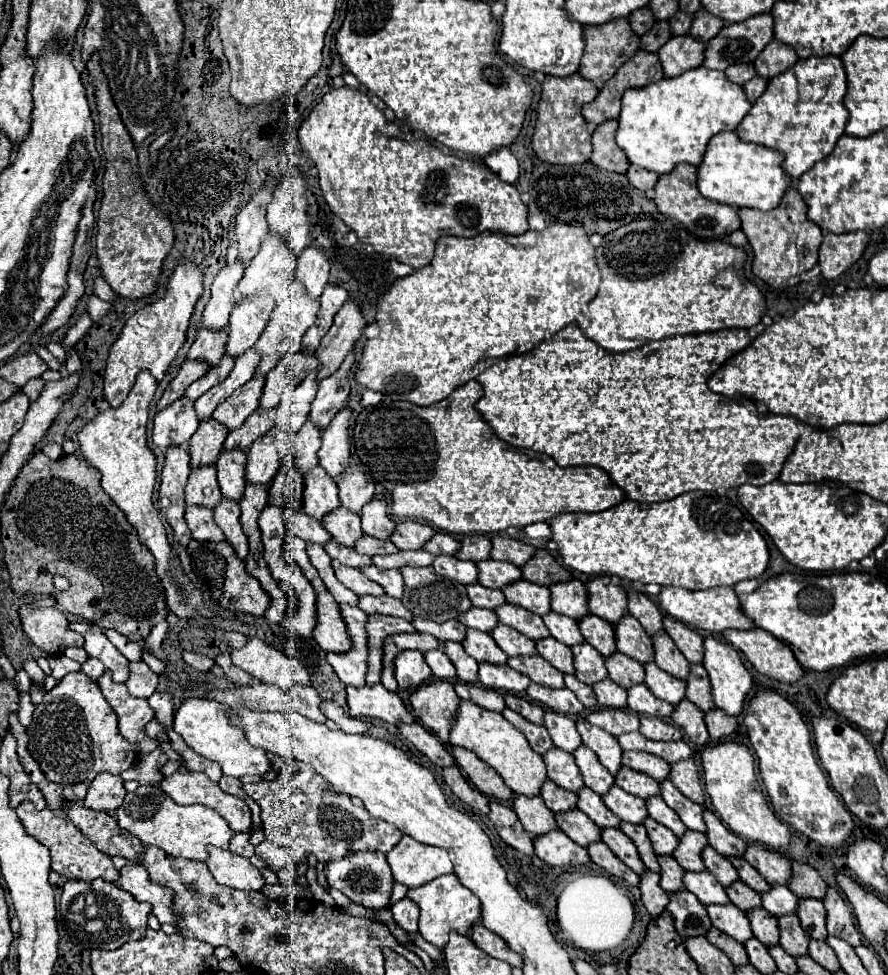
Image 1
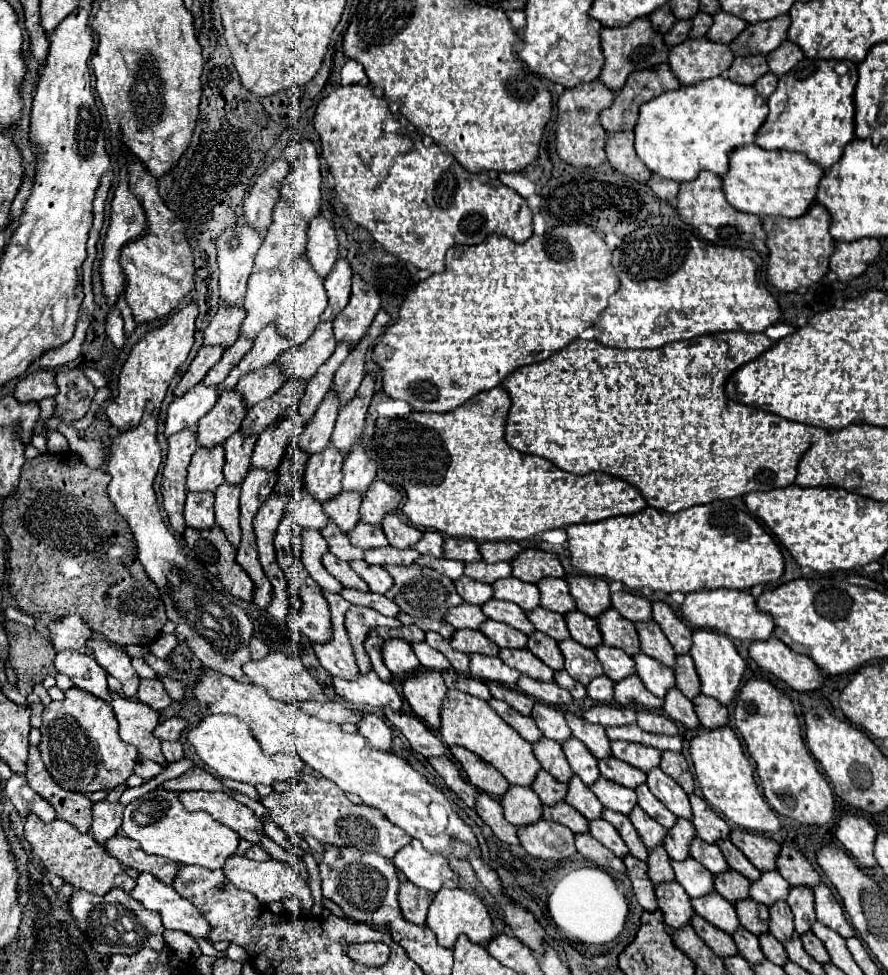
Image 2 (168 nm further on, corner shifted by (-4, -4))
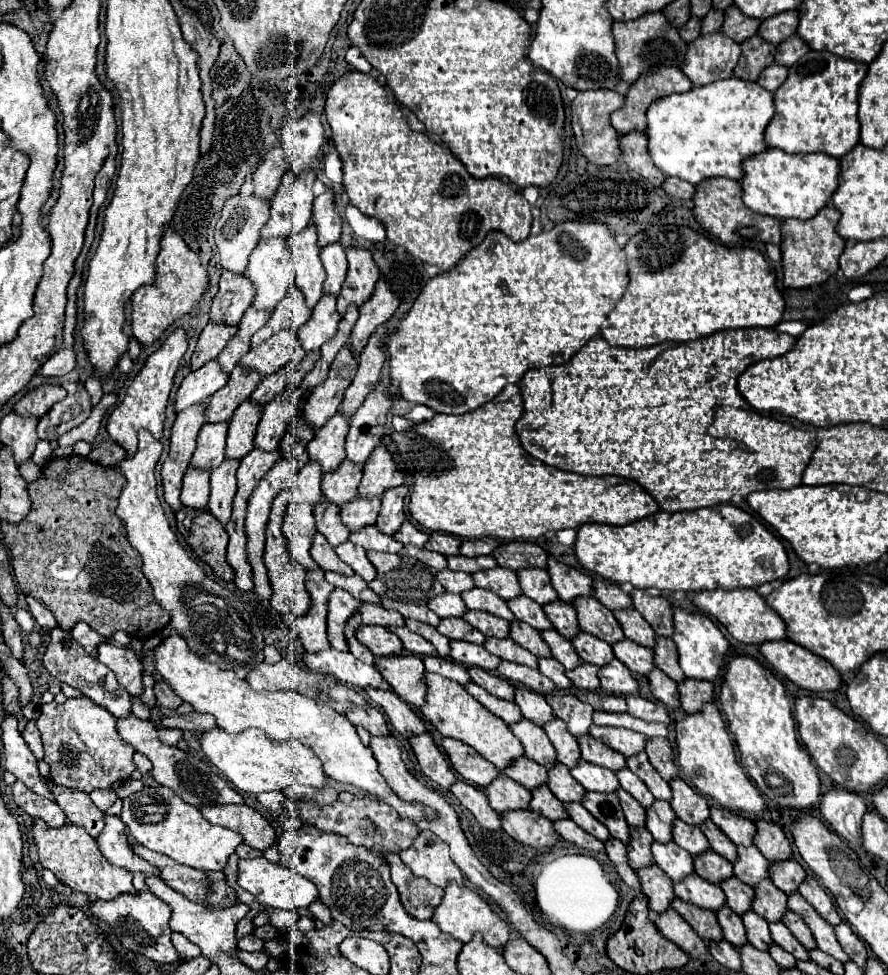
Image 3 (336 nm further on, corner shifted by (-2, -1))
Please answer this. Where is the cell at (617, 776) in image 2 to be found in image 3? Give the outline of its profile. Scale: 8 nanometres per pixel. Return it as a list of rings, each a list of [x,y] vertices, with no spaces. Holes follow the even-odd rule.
[[[579,736],[577,742],[579,742],[581,758],[591,762],[591,764],[597,764],[597,766],[603,766],[603,768],[609,768],[609,770],[621,770],[621,768],[627,766],[623,754],[615,752],[613,748],[605,746],[599,740],[593,740],[591,736]]]

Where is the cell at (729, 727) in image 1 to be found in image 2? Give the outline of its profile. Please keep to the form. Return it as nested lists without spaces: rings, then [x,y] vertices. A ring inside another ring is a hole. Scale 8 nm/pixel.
[[[697,695],[693,699],[693,703],[695,703],[697,717],[699,717],[699,721],[701,721],[701,725],[705,729],[715,729],[715,727],[727,725],[727,721],[729,721],[727,707],[719,705],[719,701],[715,701],[715,699],[707,697],[707,695]]]

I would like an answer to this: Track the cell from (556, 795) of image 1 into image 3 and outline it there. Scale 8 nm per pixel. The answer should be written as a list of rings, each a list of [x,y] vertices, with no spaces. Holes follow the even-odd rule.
[[[527,756],[515,758],[515,760],[505,768],[505,774],[507,774],[509,778],[513,778],[515,782],[527,786],[529,790],[533,790],[533,788],[537,788],[537,786],[541,786],[541,784],[547,782],[547,770],[545,770],[545,766],[533,762],[533,760],[527,758]]]

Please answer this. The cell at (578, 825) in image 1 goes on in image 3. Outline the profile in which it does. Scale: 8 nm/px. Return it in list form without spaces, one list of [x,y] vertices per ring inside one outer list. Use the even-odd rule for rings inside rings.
[[[543,784],[543,786],[537,786],[537,788],[531,792],[529,810],[537,812],[537,814],[541,814],[541,816],[545,816],[545,818],[549,818],[549,820],[567,818],[563,802],[559,802],[545,784]]]

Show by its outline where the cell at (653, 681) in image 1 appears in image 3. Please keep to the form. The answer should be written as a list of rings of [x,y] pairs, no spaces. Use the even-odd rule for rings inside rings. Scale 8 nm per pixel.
[[[619,640],[613,646],[613,654],[617,660],[621,660],[629,670],[639,672],[639,674],[649,674],[649,670],[653,670],[653,650],[633,642],[633,640]]]

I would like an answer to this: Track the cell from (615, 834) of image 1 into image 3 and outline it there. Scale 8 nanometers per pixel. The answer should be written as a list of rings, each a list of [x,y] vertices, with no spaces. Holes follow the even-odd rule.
[[[565,802],[563,806],[565,806],[569,818],[571,818],[579,828],[583,828],[583,830],[589,832],[589,834],[593,834],[593,836],[599,838],[601,842],[605,842],[605,838],[609,838],[609,832],[605,830],[605,826],[603,826],[597,818],[593,818],[593,816],[581,806],[581,802]]]

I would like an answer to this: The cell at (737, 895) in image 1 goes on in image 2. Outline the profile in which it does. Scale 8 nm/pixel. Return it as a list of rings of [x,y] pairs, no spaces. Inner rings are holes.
[[[733,869],[727,873],[715,875],[715,891],[731,903],[749,899],[749,887],[751,887],[751,883]]]

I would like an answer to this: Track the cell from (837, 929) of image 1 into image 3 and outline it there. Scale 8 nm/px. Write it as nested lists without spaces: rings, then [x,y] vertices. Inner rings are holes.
[[[807,876],[799,886],[801,886],[801,888],[799,888],[801,896],[803,896],[831,926],[837,926],[837,924],[841,922],[841,916],[837,914],[833,900],[829,898],[829,894],[819,886],[819,882],[817,882],[813,876]]]

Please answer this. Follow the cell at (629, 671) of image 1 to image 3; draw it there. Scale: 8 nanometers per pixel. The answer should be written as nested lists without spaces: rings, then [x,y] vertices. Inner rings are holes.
[[[579,632],[571,640],[571,644],[583,662],[589,662],[595,666],[605,666],[615,658],[611,644],[605,644],[605,640],[599,640],[597,636],[591,636],[585,632]]]

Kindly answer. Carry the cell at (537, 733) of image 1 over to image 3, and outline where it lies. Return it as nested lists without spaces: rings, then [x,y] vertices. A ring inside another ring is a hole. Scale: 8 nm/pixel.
[[[471,682],[469,686],[465,684],[465,690],[467,690],[477,702],[481,702],[491,714],[499,716],[505,724],[513,724],[513,722],[517,722],[517,720],[523,718],[523,716],[519,714],[519,710],[517,710],[517,704],[515,704],[515,702],[499,700],[497,696],[491,696],[487,690],[483,690],[481,686],[477,686],[475,682]]]

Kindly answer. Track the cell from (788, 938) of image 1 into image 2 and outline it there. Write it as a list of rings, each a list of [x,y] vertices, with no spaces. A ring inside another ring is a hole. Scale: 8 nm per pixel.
[[[779,901],[775,905],[769,907],[771,913],[771,921],[769,921],[769,933],[779,941],[779,943],[787,943],[793,939],[795,933],[795,925],[793,925],[793,913],[789,909],[789,905],[785,901]]]

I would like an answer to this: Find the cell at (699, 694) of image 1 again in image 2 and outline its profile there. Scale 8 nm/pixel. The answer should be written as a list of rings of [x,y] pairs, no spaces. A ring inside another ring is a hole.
[[[679,655],[677,657],[675,679],[679,681],[677,689],[683,691],[683,695],[687,699],[695,699],[701,693],[701,681],[699,681],[699,675],[695,671],[695,663],[693,663],[691,655]]]

